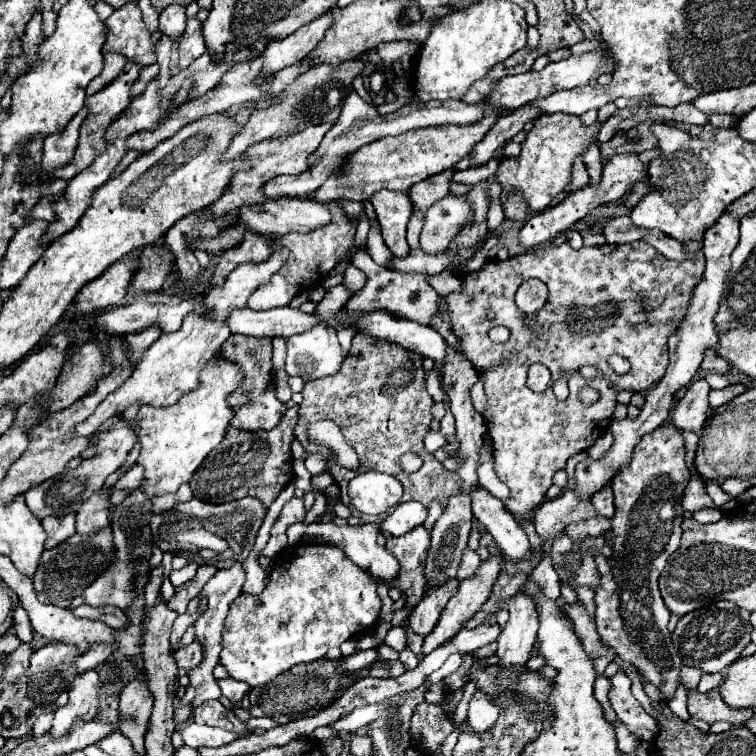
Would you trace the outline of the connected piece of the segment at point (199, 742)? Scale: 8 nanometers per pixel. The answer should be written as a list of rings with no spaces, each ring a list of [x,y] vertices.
[[[194,721],[186,723],[180,729],[180,735],[188,747],[220,747],[226,743],[232,743],[234,739],[240,737],[240,733],[218,729],[218,727],[208,727],[208,725],[198,725]]]

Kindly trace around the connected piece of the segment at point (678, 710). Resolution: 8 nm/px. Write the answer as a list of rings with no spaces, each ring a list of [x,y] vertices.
[[[680,685],[678,689],[676,689],[676,693],[674,693],[674,699],[670,699],[670,709],[672,709],[672,713],[674,715],[678,715],[680,719],[688,719],[690,715],[688,715],[688,709],[686,709],[686,699],[688,699],[688,689],[684,687],[684,685]]]

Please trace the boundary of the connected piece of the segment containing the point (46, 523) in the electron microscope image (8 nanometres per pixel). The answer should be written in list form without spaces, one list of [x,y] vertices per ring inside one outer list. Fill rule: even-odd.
[[[68,513],[64,517],[46,517],[42,519],[42,527],[48,535],[46,539],[46,549],[48,547],[54,547],[62,541],[66,541],[70,535],[74,535],[74,527],[76,527],[76,515],[74,513]]]

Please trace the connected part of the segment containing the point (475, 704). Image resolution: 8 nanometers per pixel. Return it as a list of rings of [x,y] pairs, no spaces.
[[[478,689],[468,707],[468,725],[474,729],[474,733],[482,733],[494,727],[498,715],[500,715],[500,707],[484,691]]]

